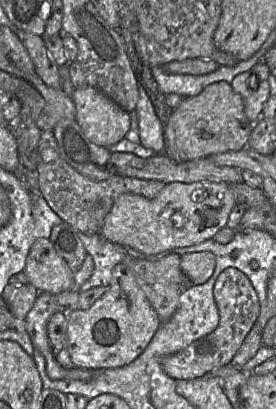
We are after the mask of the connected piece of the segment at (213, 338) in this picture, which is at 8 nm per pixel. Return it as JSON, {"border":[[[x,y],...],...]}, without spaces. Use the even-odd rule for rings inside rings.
{"border":[[[229,267],[221,272],[215,282],[213,293],[220,316],[217,328],[181,351],[165,356],[161,360],[163,371],[175,380],[204,377],[215,369],[228,365],[260,314],[260,303],[253,285],[237,268]]]}

